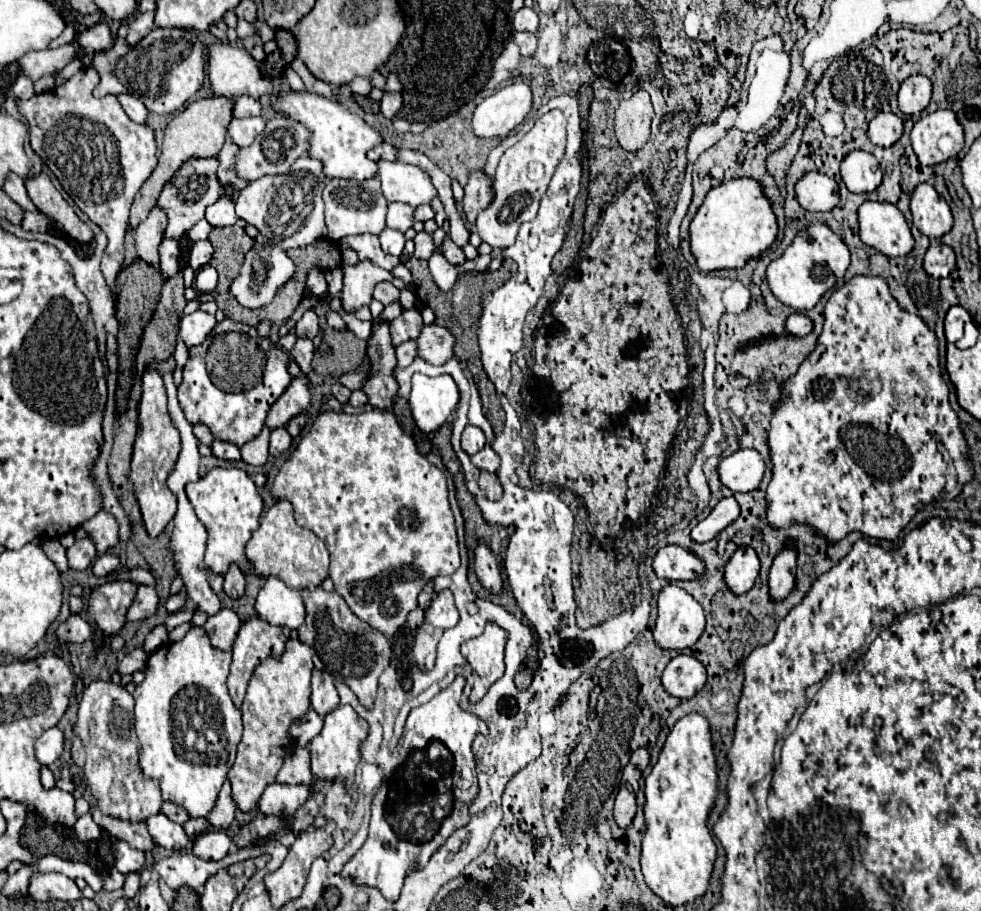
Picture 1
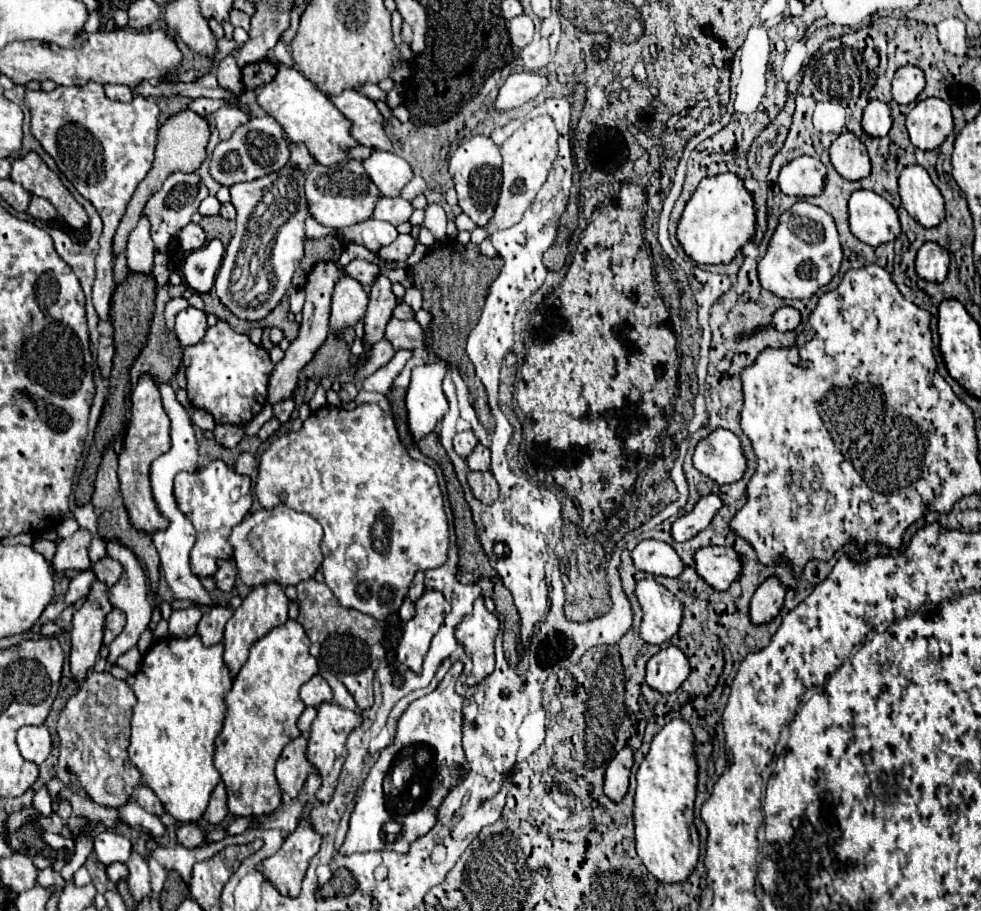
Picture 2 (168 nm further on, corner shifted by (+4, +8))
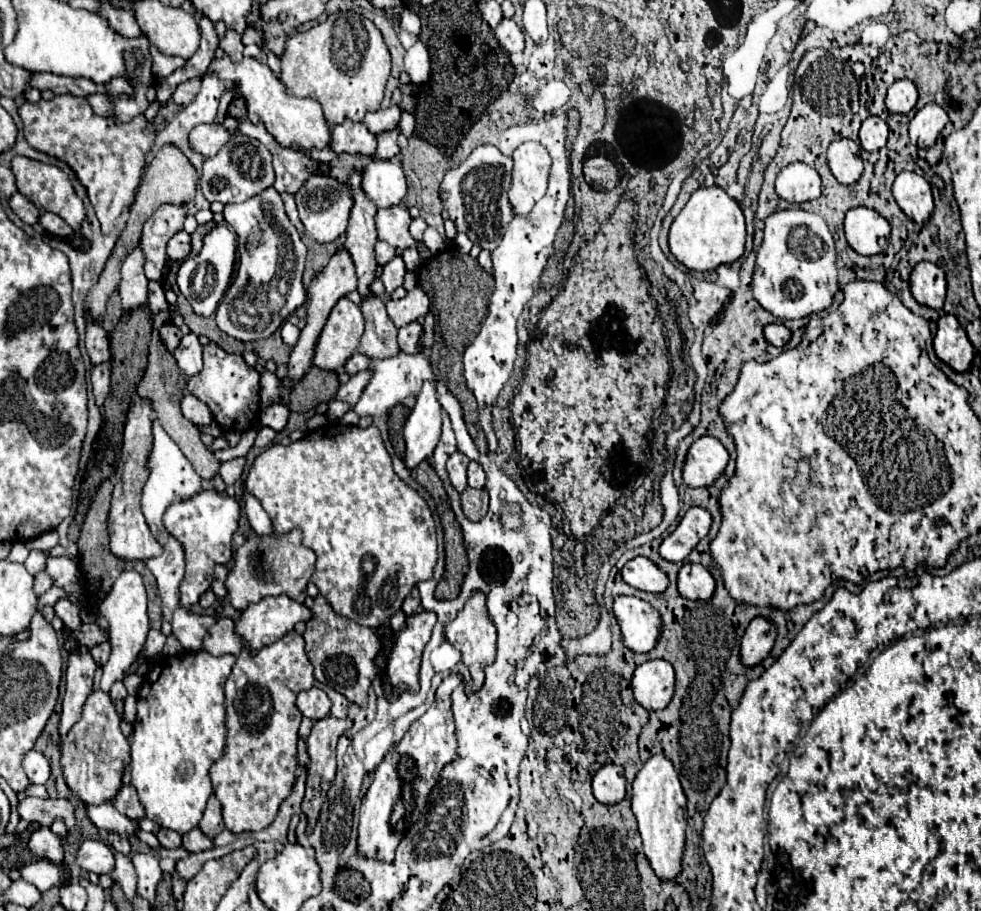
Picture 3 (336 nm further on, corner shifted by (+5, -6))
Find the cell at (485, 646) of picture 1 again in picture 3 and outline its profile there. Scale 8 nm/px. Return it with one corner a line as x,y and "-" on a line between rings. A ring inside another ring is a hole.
474,592
458,616
446,624
444,628
446,640
462,652
462,662
468,666
472,674
472,690
480,690
484,684
484,668
496,660
496,626
488,618
486,610
486,596
482,592

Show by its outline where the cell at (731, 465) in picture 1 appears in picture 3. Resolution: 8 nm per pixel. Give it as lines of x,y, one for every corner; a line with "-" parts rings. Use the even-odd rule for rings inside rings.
714,436
698,438
686,452
682,480
688,486
710,486
726,468
728,452

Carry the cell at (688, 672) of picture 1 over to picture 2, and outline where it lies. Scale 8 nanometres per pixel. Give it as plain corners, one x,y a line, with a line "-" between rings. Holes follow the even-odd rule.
663,646
649,662
647,662
647,684
653,690
675,692
683,680
691,674
691,666
687,656
675,646

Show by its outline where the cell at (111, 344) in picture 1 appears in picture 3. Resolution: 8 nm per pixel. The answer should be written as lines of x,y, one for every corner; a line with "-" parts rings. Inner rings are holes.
110,362
106,364
98,364
92,368
90,374
92,386
94,386
94,398
96,398
96,406
102,408
108,392
110,392

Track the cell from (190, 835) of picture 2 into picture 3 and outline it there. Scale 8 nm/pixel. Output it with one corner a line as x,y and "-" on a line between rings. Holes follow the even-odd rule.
160,828
160,830
156,832
156,838
158,838
160,846
164,846
164,848
178,848
180,842
182,842
182,836
180,836
178,832
166,830
166,828

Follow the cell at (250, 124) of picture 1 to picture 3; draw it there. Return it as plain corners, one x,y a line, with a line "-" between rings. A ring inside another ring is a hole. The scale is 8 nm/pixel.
200,124
188,134
190,148
204,158
214,156
230,138
234,138
234,134
230,134
224,126
218,124

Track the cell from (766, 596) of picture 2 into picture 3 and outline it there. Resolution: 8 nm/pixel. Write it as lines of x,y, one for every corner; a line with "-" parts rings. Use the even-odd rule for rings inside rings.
754,618
740,644
740,660
746,668
758,666
772,650
776,640
776,628
766,618

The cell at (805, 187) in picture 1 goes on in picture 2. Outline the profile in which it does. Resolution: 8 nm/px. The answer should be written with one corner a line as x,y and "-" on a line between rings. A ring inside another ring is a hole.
801,156
785,164
779,172
779,188
787,196
809,198
819,196
825,184
825,166
811,156

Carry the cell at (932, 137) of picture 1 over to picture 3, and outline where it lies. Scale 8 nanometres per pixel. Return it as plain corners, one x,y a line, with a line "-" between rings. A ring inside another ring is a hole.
928,102
924,108
916,112
916,116
910,122
910,140
918,148
930,148
936,142
942,128
946,126
946,122
946,110
936,102

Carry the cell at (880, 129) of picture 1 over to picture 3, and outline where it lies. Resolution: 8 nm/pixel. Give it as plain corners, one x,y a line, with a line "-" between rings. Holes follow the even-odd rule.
868,116
860,128
860,146
868,152
878,152
886,146
888,126
878,116

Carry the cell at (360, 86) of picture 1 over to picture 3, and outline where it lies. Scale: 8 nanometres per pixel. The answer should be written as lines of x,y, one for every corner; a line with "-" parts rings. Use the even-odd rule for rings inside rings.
390,106
386,110
376,110
376,112
368,112
366,118
364,118
364,124
366,128
378,136
380,132
388,132
388,130
394,130
400,122
400,116
402,116
402,108
400,106

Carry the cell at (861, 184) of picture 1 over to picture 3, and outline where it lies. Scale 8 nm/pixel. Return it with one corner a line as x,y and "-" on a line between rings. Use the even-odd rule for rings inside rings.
850,138
834,140
828,146
828,164
838,182
842,182
842,184
858,182
858,178
862,174
860,146

